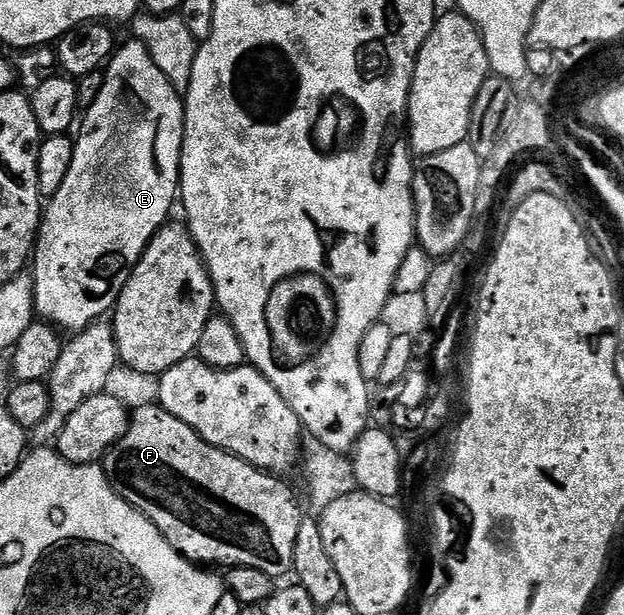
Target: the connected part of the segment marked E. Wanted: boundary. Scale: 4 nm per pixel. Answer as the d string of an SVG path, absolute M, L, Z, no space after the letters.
M130 38L127 44L119 43L114 55L106 61L100 79L102 85L96 98L85 109L77 129L78 136L74 140L74 157L68 170L68 178L64 178L64 186L49 197L42 213L42 222L38 225L38 239L32 253L32 279L34 281L34 311L45 323L53 324L59 330L67 333L82 332L89 324L101 321L102 316L111 311L118 303L122 288L128 282L130 269L135 268L148 246L148 242L171 219L170 211L176 208L180 196L180 173L182 171L182 139L184 138L184 122L186 121L186 105L180 92L172 82L161 73L159 66L153 61L148 49L141 41Z

